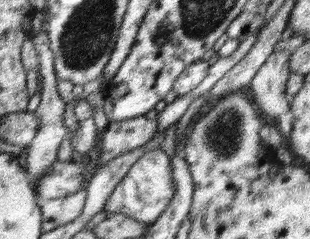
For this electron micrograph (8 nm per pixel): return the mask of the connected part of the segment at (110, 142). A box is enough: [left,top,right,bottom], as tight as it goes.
[94,117,157,169]

